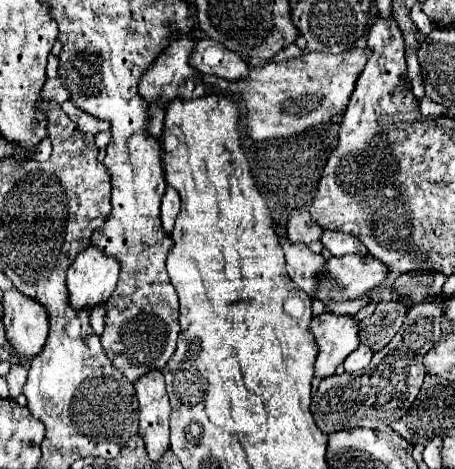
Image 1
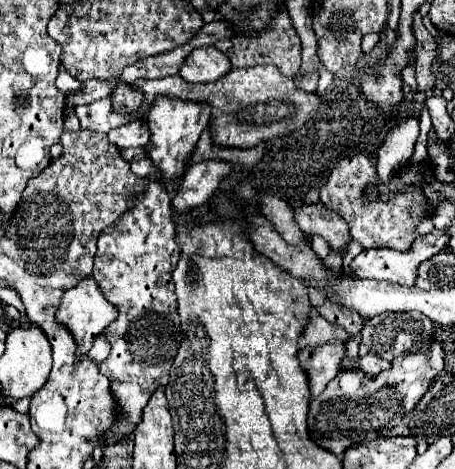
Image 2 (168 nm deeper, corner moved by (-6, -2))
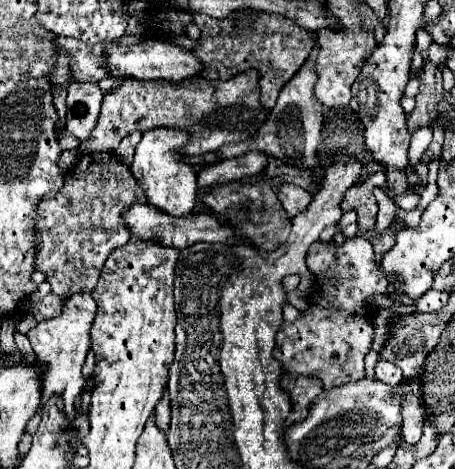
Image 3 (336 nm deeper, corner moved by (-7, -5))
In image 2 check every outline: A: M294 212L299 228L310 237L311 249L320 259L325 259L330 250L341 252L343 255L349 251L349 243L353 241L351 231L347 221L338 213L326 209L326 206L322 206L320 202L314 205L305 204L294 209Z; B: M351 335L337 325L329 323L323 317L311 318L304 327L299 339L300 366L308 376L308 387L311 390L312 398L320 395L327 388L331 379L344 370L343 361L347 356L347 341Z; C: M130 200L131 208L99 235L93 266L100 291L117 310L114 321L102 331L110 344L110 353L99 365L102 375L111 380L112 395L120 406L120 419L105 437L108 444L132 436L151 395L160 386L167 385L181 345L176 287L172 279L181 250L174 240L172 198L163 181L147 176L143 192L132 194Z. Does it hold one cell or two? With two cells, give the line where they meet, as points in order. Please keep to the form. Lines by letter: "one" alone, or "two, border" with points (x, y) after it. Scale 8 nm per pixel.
A: two, border (310, 237), (313, 234), (318, 234), (332, 249)
B: two, border (346, 342), (330, 340), (319, 345), (305, 345), (301, 349)
C: one

